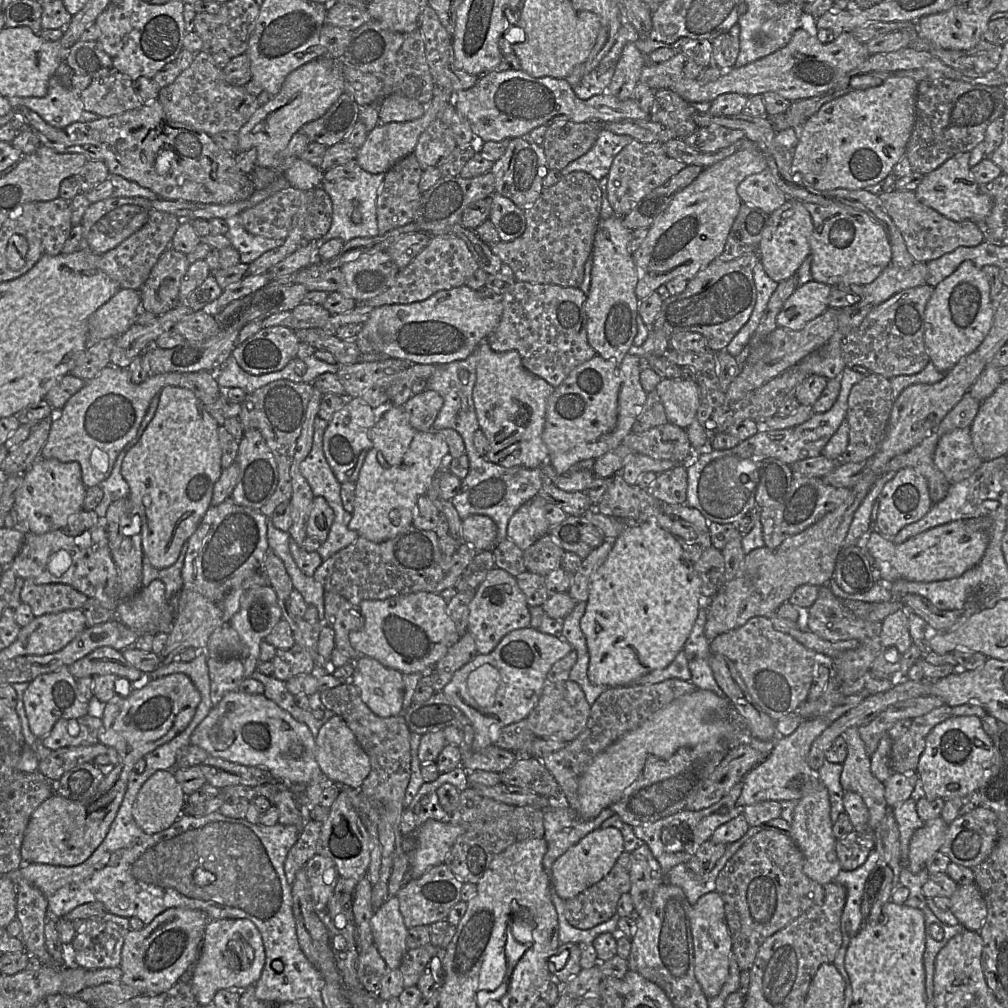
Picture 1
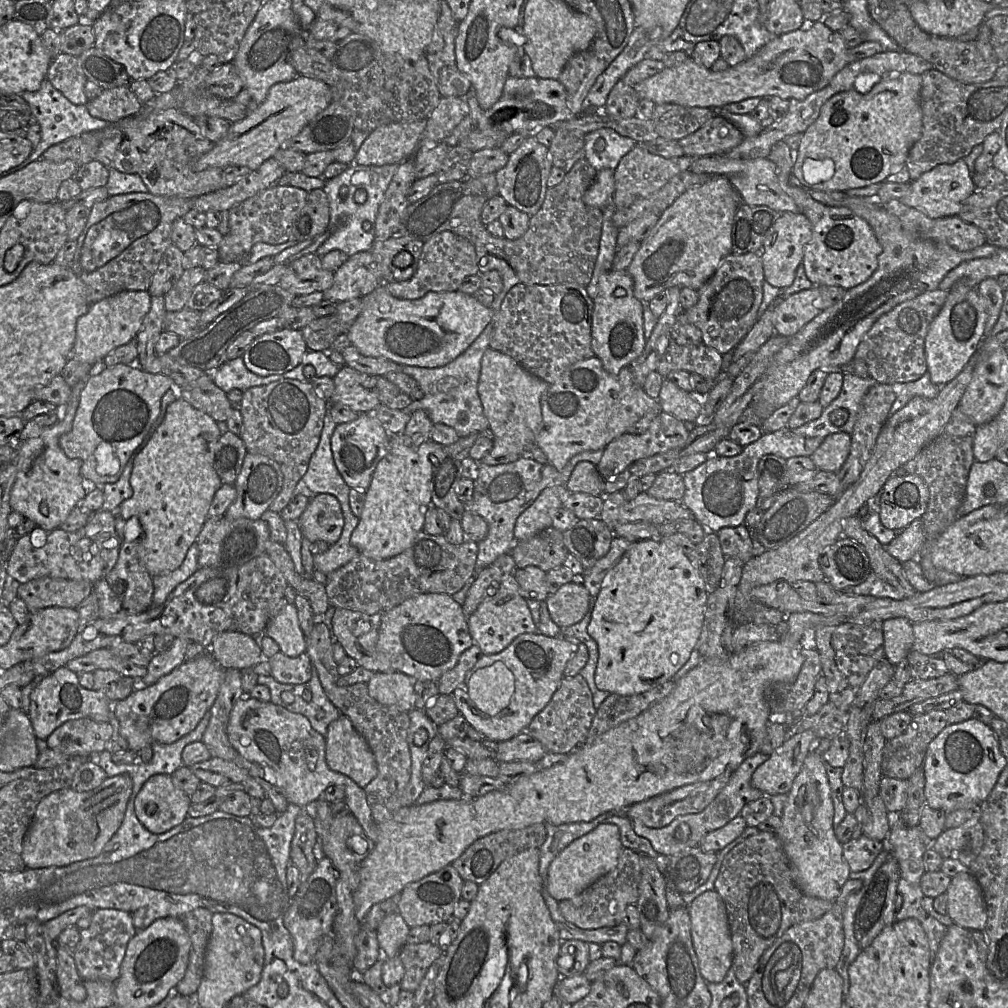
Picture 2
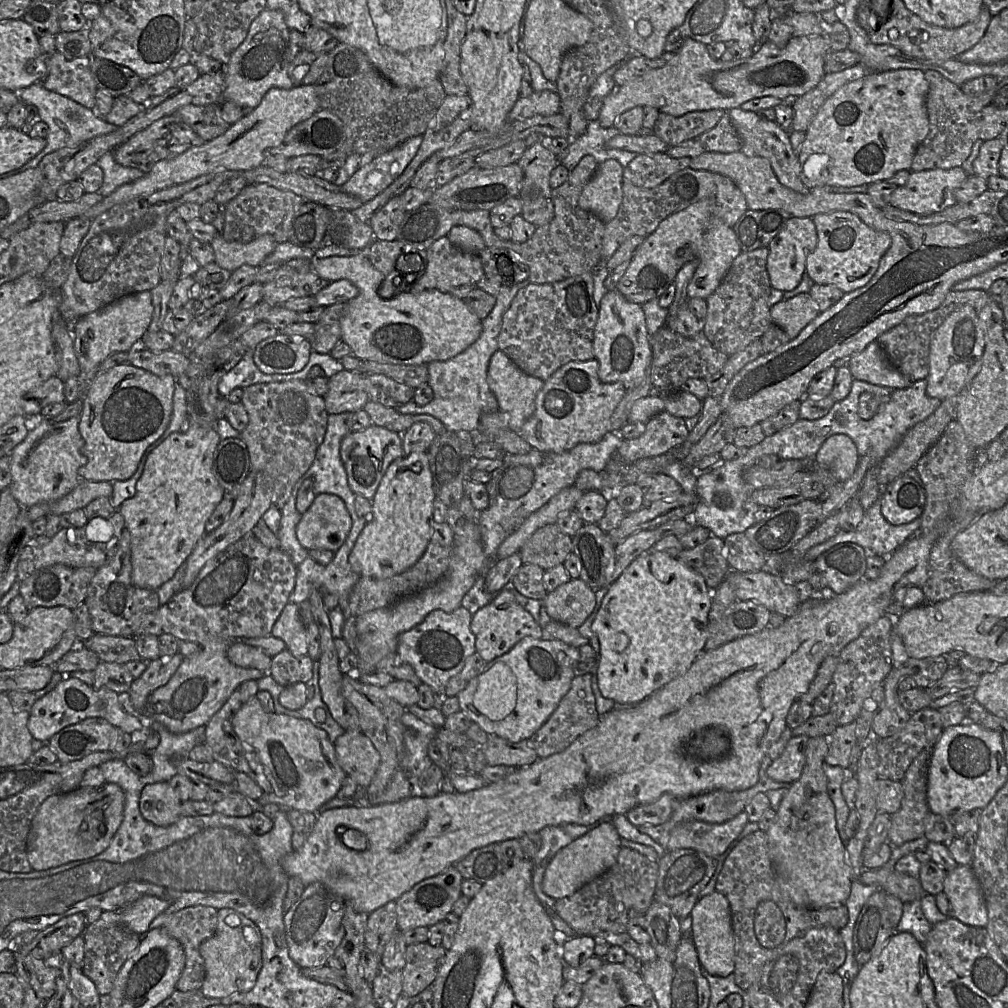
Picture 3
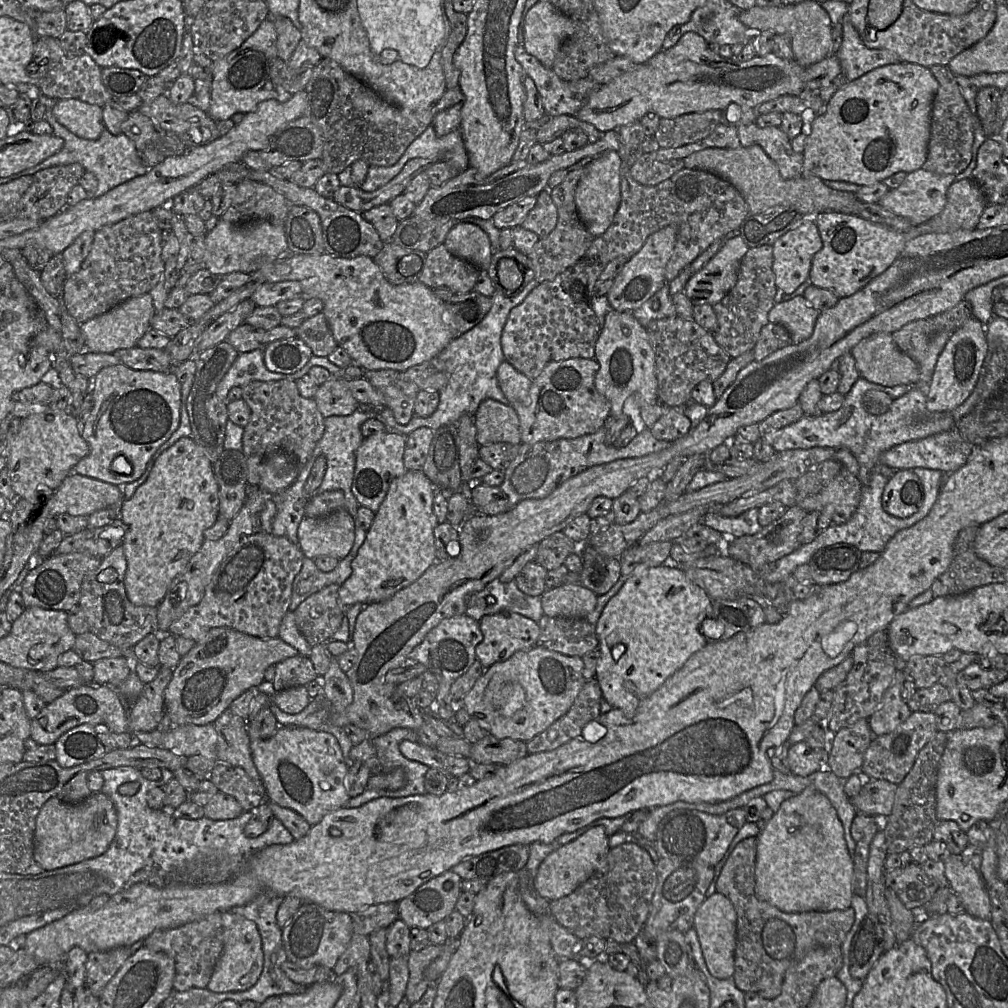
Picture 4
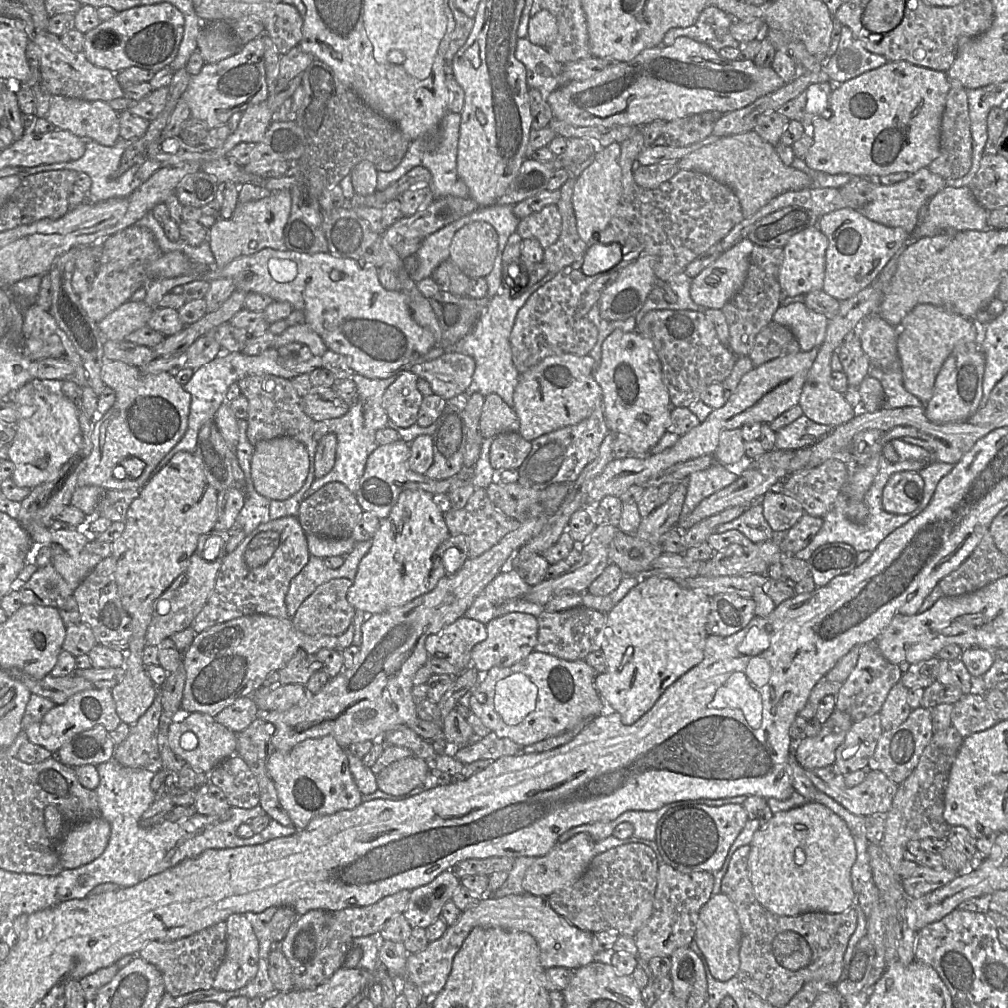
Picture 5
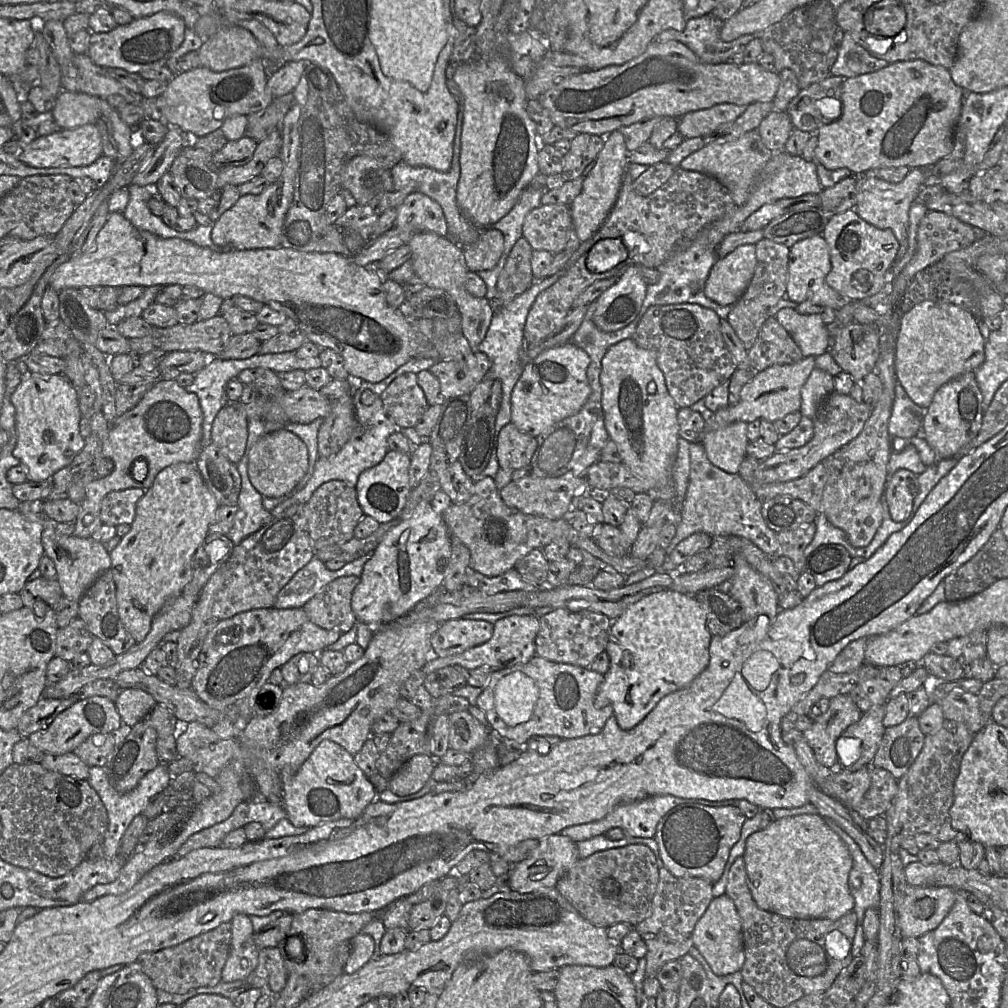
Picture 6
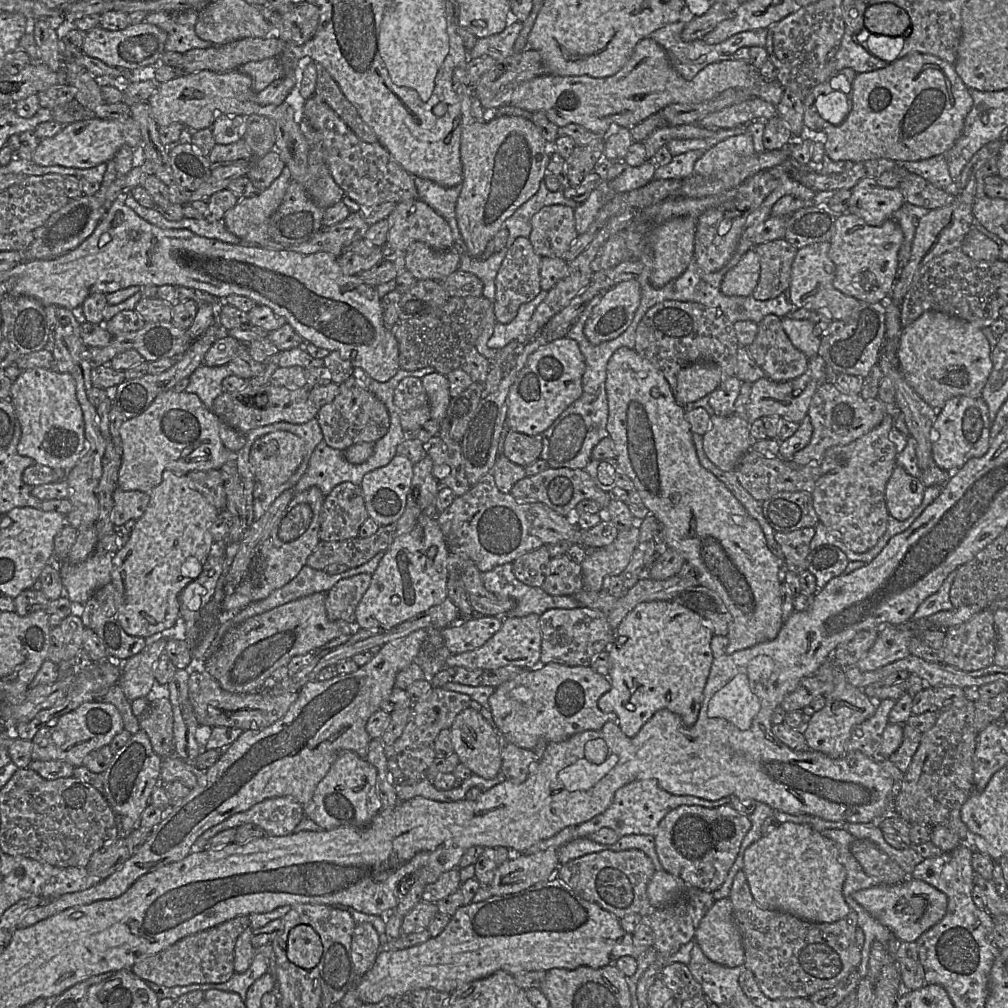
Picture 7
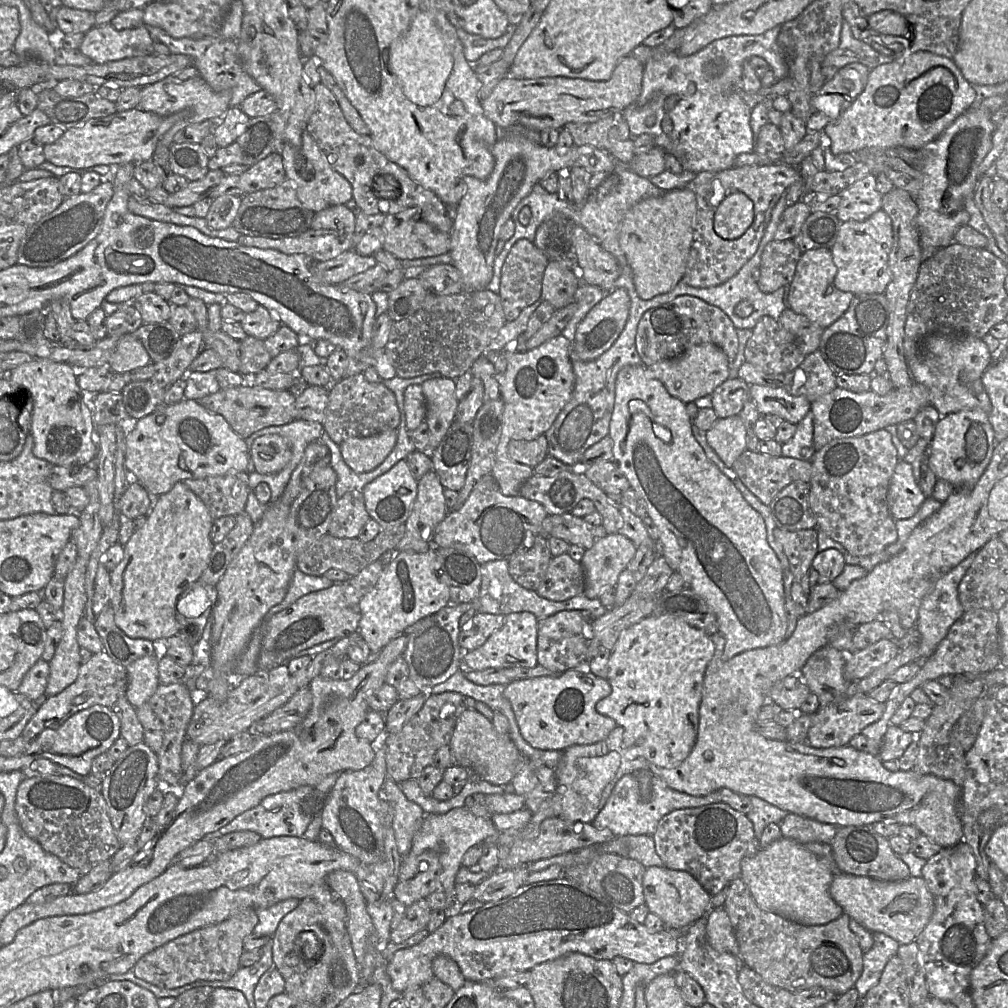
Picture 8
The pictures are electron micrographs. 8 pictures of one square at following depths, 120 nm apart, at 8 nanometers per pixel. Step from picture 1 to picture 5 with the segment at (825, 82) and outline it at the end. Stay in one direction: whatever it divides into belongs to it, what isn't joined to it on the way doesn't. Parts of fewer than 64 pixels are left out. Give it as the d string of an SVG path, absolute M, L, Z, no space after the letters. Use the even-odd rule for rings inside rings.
M678 37L671 46L645 49L629 62L612 62L586 80L568 82L547 98L554 118L575 126L636 126L656 120L666 122L703 112L738 110L785 85L772 66L759 67L753 60L727 60L710 46L689 37Z

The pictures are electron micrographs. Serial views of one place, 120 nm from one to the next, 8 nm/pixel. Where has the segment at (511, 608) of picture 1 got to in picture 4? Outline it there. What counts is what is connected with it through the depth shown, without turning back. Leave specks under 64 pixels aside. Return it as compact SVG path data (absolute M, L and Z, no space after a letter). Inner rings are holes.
M510 611L483 616L479 626L483 640L476 646L475 653L485 668L506 661L518 651L530 649L540 635L538 623Z

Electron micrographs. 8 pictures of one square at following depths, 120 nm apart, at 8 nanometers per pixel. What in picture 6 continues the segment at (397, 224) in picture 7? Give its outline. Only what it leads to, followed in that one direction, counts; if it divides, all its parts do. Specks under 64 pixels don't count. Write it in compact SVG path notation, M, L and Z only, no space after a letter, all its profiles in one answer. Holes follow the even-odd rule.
M421 192L410 193L396 208L395 226L413 233L433 232L448 236L448 225L441 206Z

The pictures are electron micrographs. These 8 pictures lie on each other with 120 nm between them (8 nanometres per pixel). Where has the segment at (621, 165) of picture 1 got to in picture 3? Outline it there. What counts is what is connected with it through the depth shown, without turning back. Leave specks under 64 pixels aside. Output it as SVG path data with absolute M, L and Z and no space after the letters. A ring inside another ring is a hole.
M666 152L637 154L623 169L623 179L642 188L653 188L690 165L690 157L672 158Z

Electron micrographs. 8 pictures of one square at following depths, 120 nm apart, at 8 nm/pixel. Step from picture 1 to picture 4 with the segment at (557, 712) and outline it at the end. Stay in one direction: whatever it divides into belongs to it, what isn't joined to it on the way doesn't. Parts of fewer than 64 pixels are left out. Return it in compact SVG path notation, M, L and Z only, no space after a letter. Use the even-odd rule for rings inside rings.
M597 679L587 680L567 713L526 742L528 754L552 751L580 736L583 728L601 715L602 698Z

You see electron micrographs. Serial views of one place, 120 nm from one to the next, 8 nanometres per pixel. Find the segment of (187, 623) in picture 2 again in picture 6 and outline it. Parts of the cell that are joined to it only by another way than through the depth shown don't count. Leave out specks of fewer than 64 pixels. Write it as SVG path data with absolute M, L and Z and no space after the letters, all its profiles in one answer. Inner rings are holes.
M305 504L293 505L273 520L235 545L231 556L223 565L229 565L231 577L216 595L213 616L218 620L231 618L239 613L272 608L280 590L315 555L310 538Z

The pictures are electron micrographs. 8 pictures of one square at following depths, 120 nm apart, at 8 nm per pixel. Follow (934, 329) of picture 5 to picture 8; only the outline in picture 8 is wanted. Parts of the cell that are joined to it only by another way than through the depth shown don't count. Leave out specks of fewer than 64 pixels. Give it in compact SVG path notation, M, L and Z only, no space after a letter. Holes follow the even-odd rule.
M933 334L919 343L917 354L909 360L908 368L913 381L927 387L930 405L934 406L941 416L976 409L988 414L991 411L991 402L981 378L992 362L992 353L982 339L970 335Z

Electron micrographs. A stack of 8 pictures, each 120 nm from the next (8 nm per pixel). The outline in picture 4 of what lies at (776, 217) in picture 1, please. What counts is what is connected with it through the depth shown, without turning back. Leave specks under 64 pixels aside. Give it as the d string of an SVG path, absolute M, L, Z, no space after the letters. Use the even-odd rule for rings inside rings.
M803 217L797 227L778 238L772 247L776 287L791 294L809 279L813 256L822 248L814 219Z

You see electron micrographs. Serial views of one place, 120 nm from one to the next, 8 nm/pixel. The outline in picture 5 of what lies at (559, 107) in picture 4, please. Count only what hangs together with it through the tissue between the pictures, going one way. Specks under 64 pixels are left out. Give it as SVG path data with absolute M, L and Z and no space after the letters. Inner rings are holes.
M528 37L518 38L515 57L526 68L529 88L538 89L544 100L562 86L562 64L552 57L547 48L531 43Z

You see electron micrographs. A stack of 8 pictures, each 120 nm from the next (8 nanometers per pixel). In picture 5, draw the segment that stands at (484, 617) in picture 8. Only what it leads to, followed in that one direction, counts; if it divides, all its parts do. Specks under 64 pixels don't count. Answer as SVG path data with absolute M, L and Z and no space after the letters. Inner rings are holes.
M463 616L439 633L429 635L425 640L425 649L429 657L444 659L460 671L465 671L472 667L473 647L486 638L486 625Z

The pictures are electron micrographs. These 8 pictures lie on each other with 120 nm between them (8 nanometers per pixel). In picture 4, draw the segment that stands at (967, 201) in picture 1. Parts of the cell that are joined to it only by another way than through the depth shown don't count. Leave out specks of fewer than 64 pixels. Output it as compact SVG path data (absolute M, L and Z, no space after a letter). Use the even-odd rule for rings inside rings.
M918 169L908 173L903 183L895 189L890 189L878 203L917 226L942 212L947 202L947 191L955 182L955 178L954 174L940 175Z

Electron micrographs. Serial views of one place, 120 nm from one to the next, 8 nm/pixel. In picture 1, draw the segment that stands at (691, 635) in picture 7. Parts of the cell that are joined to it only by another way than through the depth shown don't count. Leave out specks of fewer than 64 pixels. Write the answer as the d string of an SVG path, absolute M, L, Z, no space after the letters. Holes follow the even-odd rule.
M645 521L628 525L614 540L613 548L606 561L593 575L585 613L580 620L580 627L586 638L590 656L587 672L590 682L594 685L605 685L608 688L629 686L640 677L654 670L666 668L675 659L677 654L683 650L702 604L701 579L695 571L694 564L687 558L687 554L684 552L678 539L669 531L661 528L655 521Z

